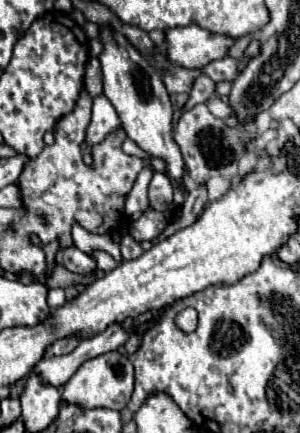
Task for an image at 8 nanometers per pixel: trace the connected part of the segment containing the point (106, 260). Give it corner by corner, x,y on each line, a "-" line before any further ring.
95,251
95,253
91,253
91,255
95,257
95,261
97,261
97,267
99,267
101,271
105,271
105,273
109,273
109,271
113,271
113,267
117,267
115,259
113,259
109,253

